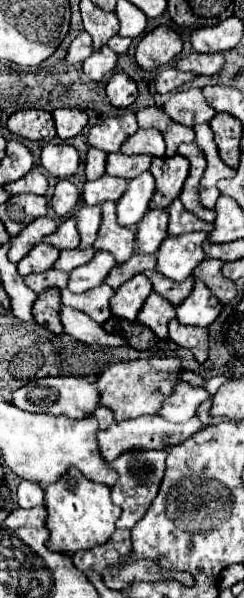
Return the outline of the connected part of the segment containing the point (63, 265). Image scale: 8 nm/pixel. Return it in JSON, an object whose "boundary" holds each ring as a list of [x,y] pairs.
{"boundary":[[[76,248],[76,250],[62,250],[60,258],[54,264],[54,268],[70,272],[70,270],[74,270],[78,266],[88,264],[94,258],[94,254],[96,254],[94,248],[88,248],[88,250],[80,250],[80,248]]]}

